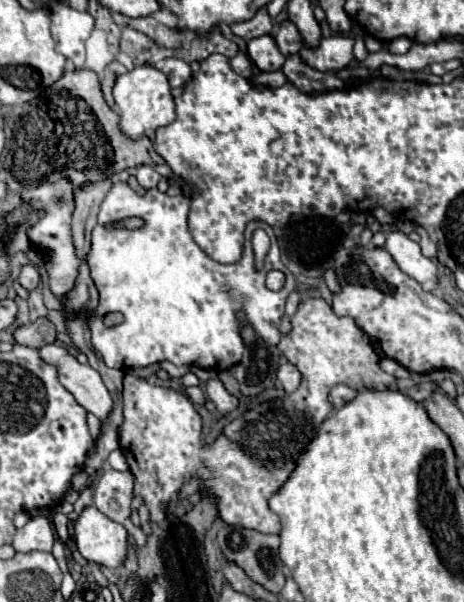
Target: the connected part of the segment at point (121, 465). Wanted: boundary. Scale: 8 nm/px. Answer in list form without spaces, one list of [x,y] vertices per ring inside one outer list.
[[[120,449],[112,451],[112,453],[108,455],[106,463],[108,463],[108,467],[112,467],[112,469],[116,469],[116,471],[128,471],[126,459],[124,459],[124,455],[122,455],[122,451],[120,451]]]

